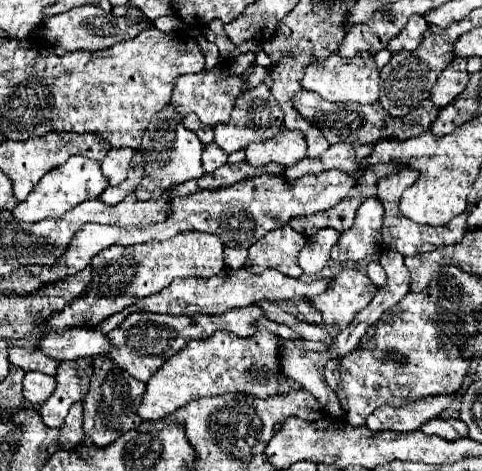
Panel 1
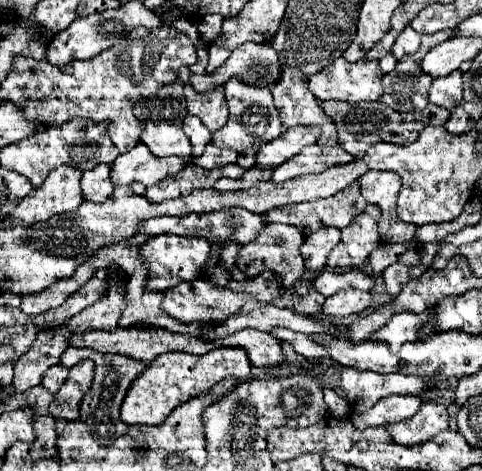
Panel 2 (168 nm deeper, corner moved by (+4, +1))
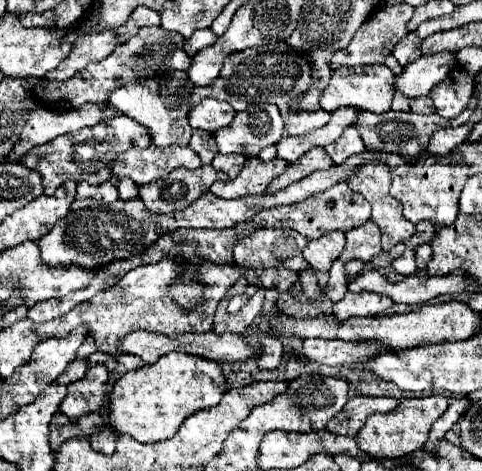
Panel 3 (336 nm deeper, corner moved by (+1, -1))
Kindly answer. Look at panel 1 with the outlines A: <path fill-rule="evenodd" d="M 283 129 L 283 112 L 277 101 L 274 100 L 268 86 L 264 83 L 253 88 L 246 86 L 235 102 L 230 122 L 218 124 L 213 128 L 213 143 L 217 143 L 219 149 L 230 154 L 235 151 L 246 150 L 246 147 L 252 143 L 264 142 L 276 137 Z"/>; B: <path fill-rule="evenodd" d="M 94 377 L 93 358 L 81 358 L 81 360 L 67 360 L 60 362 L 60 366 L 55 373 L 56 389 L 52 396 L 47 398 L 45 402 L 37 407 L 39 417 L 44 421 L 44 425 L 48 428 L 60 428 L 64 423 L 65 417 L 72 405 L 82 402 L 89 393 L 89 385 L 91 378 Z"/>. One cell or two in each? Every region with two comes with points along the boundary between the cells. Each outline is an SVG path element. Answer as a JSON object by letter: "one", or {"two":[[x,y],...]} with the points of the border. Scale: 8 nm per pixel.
{"A":"one","B":"one"}

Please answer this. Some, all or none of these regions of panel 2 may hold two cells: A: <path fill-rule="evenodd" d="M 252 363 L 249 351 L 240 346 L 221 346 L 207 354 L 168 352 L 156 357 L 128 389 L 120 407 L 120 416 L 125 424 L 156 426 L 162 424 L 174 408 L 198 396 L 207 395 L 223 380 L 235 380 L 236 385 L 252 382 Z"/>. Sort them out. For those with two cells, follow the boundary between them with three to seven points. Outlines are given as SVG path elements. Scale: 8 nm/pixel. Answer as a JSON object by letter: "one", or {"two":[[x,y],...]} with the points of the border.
{"A":"one"}

